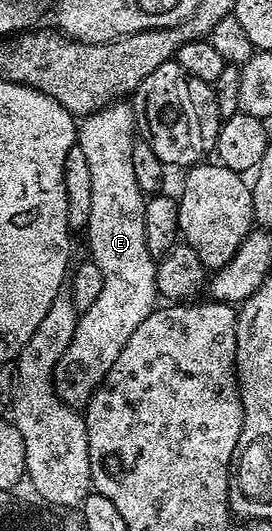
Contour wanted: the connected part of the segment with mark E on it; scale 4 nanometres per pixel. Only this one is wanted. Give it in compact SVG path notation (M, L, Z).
M127 101L112 102L100 111L95 111L92 115L86 116L77 131L77 145L85 153L85 161L89 161L89 177L93 177L93 209L89 209L89 221L85 228L85 236L87 235L87 243L91 246L90 258L99 266L103 274L103 284L101 285L101 293L97 296L97 301L93 301L93 305L89 305L89 309L80 314L79 324L75 326L75 332L65 349L65 353L61 353L61 357L55 362L55 389L63 396L64 403L68 403L70 407L76 409L86 408L91 396L102 387L103 378L109 373L109 369L113 369L113 361L117 361L121 349L125 349L125 341L129 341L129 337L133 337L133 329L137 329L137 325L141 325L141 321L145 321L145 317L151 314L153 308L156 306L155 268L157 263L151 254L151 250L147 248L147 242L145 241L145 217L143 216L145 193L139 188L139 182L133 173L133 161L131 160L131 148L133 140L136 138L134 135L135 115L131 112L131 107L127 104Z

